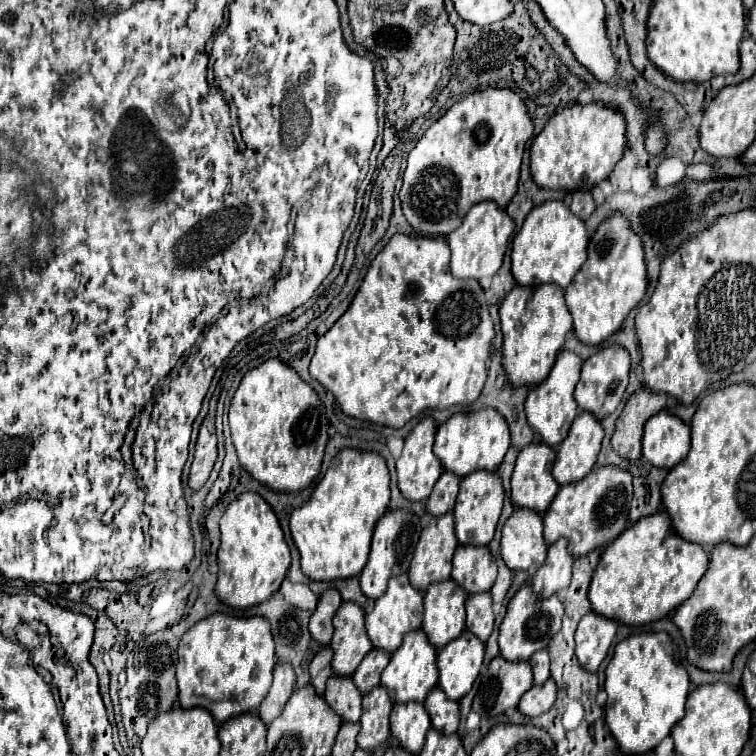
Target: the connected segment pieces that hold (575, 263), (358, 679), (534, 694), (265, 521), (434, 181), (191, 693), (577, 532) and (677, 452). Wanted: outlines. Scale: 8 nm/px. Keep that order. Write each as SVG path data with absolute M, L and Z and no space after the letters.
M559 200L545 202L527 214L523 228L511 242L511 272L517 284L521 286L553 282L561 288L567 288L567 284L573 280L573 276L587 260L587 242L589 234L585 230L583 220L571 214L571 210Z
M373 648L363 662L359 664L359 668L353 674L353 682L357 684L357 688L361 690L361 694L367 694L369 690L373 690L379 684L379 676L383 672L383 668L389 664L391 654L379 648Z
M549 678L541 686L533 686L531 690L527 690L521 696L519 712L525 714L525 716L529 716L529 718L545 714L555 704L555 692L557 692L557 686L555 686L553 678Z
M243 492L227 506L219 526L221 544L217 552L219 576L215 594L233 608L249 608L265 602L265 598L279 590L291 564L289 546L271 506L259 494Z
M487 88L473 92L461 102L453 104L433 126L429 126L429 130L407 156L403 188L399 194L407 222L427 236L447 236L461 224L467 210L477 202L493 200L499 208L505 208L517 192L521 158L531 136L533 122L529 118L527 106L509 88Z
M211 614L183 634L177 654L181 706L203 706L213 714L217 724L243 712L255 712L271 686L271 674L277 664L269 622L261 616L233 618Z
M619 466L593 468L581 482L565 484L559 488L557 498L543 516L545 542L553 544L559 538L567 538L573 558L589 554L591 550L611 542L621 534L625 516L631 506L631 498L633 476L629 470L623 470Z
M661 410L645 424L643 456L653 466L673 468L689 452L691 428L677 416Z

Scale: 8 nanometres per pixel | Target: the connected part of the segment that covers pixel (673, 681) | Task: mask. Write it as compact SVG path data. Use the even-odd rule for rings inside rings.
M665 632L633 634L615 646L607 666L605 722L623 752L651 752L683 718L683 706L689 694L689 674L675 660L673 652L667 652L667 640L669 636Z

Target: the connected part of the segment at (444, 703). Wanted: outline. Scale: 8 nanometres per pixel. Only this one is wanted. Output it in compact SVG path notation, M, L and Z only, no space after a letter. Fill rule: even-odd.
M435 686L427 694L425 708L429 710L431 724L433 724L433 728L437 732L441 732L441 734L455 734L457 732L457 726L459 726L457 702L449 700L439 686Z

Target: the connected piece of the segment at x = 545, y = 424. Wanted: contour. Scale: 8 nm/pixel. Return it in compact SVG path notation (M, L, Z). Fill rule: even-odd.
M561 350L557 354L557 362L555 362L553 370L549 372L549 376L541 384L537 384L529 390L529 396L527 396L527 402L525 402L527 422L537 434L541 434L543 442L553 446L553 448L557 448L567 438L567 432L569 432L575 416L579 414L577 402L573 398L573 390L577 386L581 366L583 366L583 360L575 352Z

